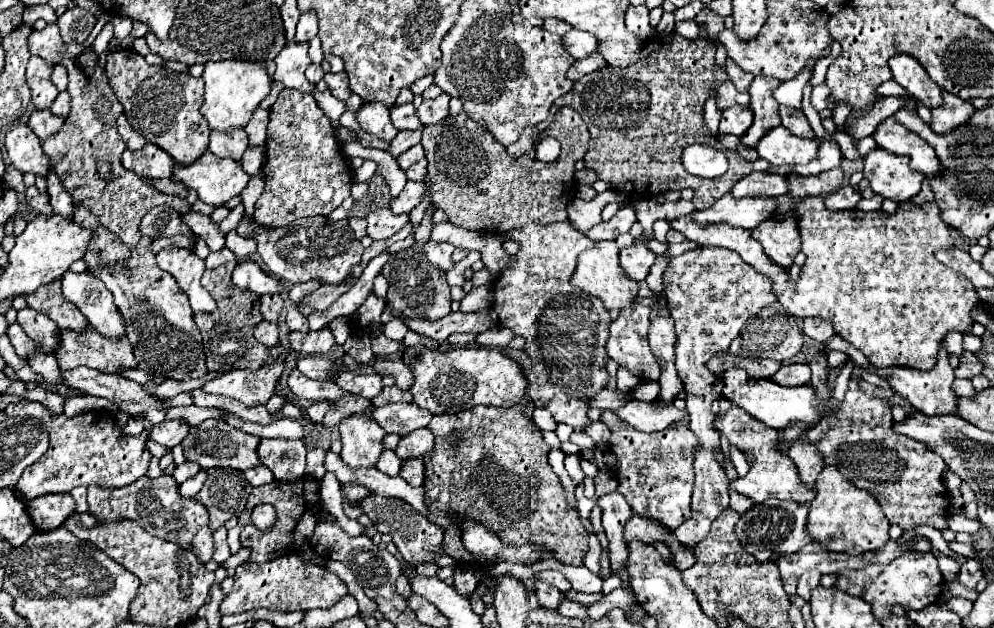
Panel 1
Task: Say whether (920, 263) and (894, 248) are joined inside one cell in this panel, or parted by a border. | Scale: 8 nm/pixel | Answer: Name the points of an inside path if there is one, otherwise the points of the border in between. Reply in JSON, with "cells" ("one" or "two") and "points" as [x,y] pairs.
{"cells":"one","points":[[906,259]]}

